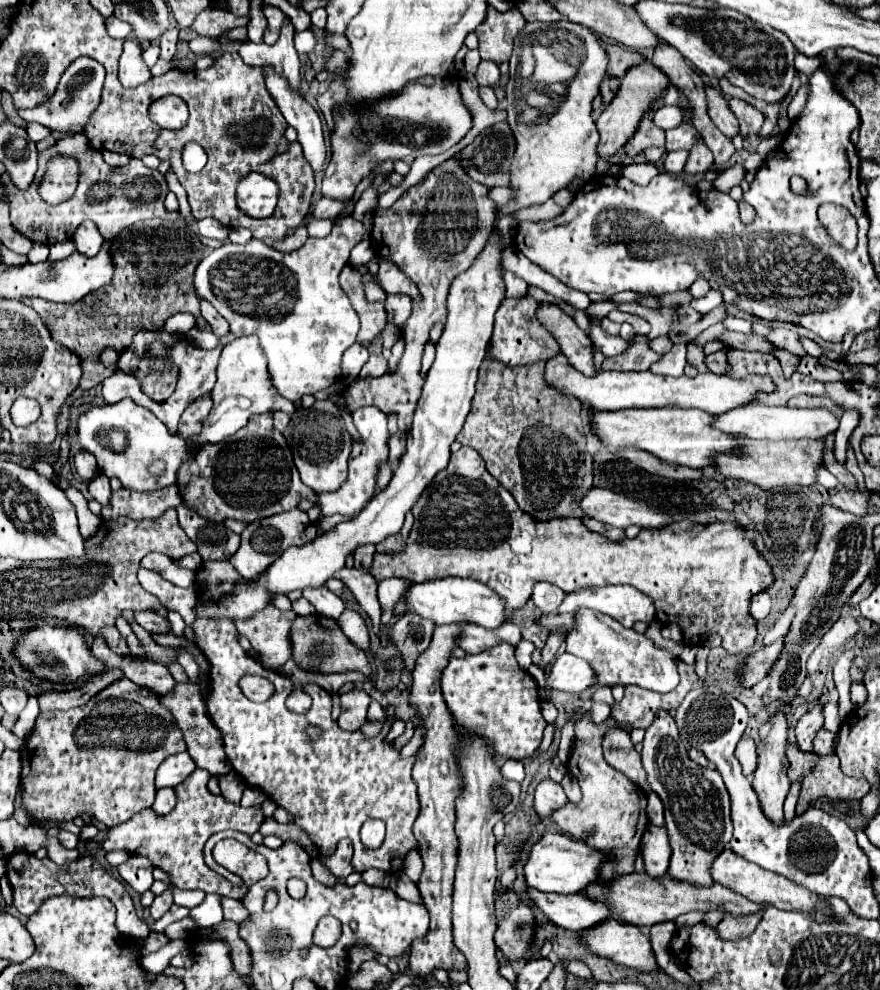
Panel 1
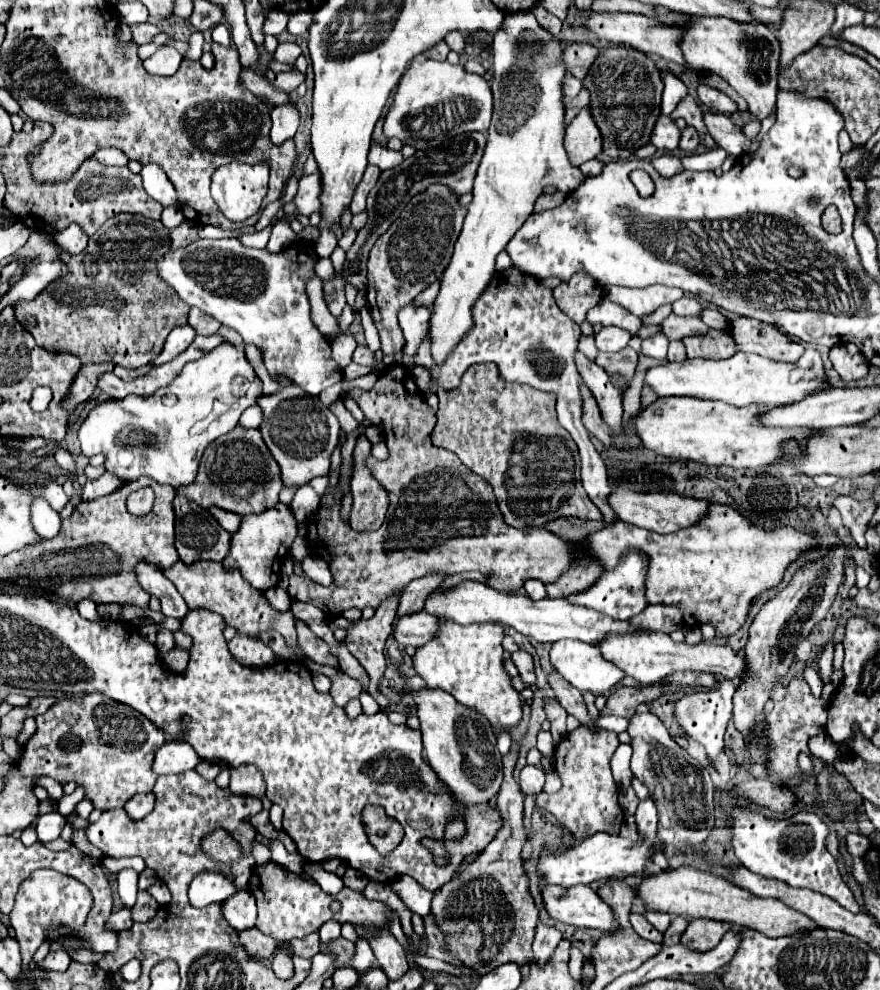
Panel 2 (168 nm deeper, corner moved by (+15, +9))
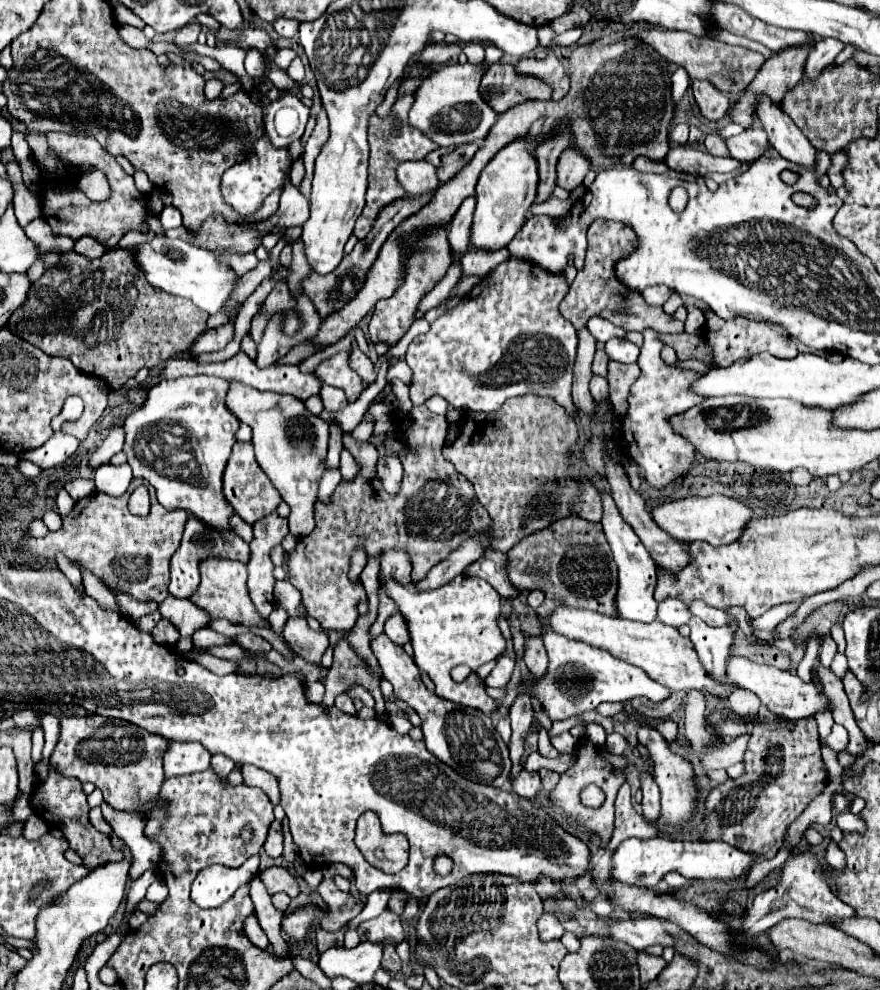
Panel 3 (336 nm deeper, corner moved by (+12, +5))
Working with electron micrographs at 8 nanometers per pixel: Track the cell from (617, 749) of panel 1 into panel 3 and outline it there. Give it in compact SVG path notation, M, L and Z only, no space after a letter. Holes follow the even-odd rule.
M532 637L526 641L526 649L524 649L524 661L528 665L528 669L536 675L536 677L544 677L548 671L548 653L544 649L542 637Z

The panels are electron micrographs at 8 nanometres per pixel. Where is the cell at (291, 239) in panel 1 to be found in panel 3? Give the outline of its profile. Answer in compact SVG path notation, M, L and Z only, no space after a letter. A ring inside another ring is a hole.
M254 251L250 253L234 253L228 259L228 265L232 265L232 269L236 269L236 275L244 275L246 271L254 269L258 265L258 259L254 255Z

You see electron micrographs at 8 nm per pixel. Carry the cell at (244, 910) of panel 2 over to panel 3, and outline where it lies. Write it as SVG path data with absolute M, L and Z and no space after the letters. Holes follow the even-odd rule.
M254 913L246 917L246 921L244 921L244 933L246 933L246 937L248 937L256 947L260 947L260 949L266 949L266 947L268 947L268 937L266 937L264 931L260 929L258 919L256 919Z

